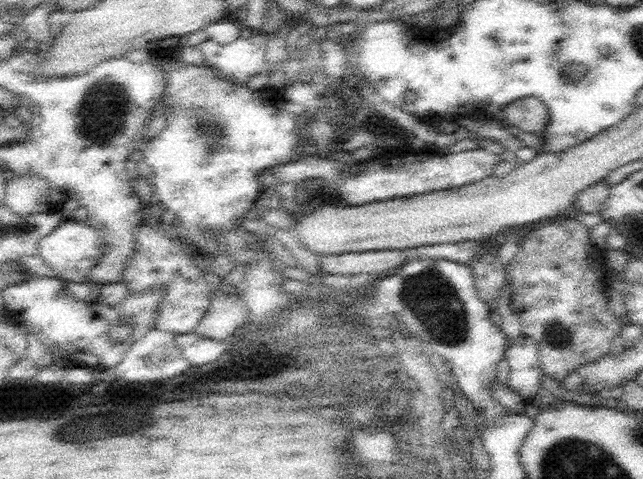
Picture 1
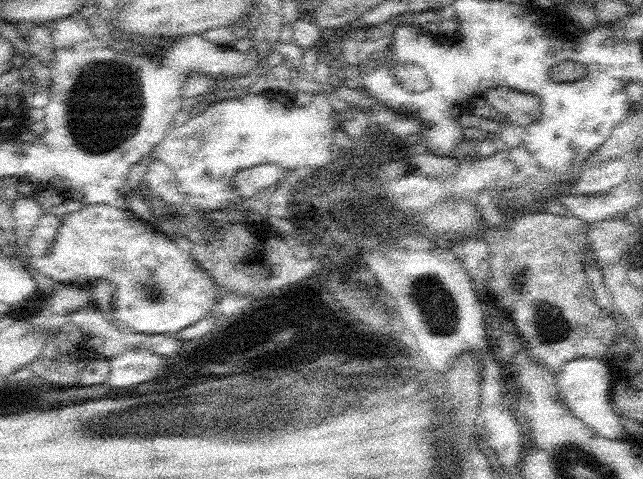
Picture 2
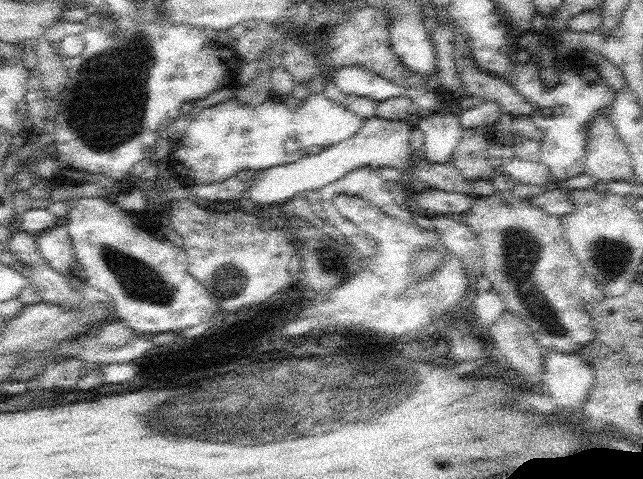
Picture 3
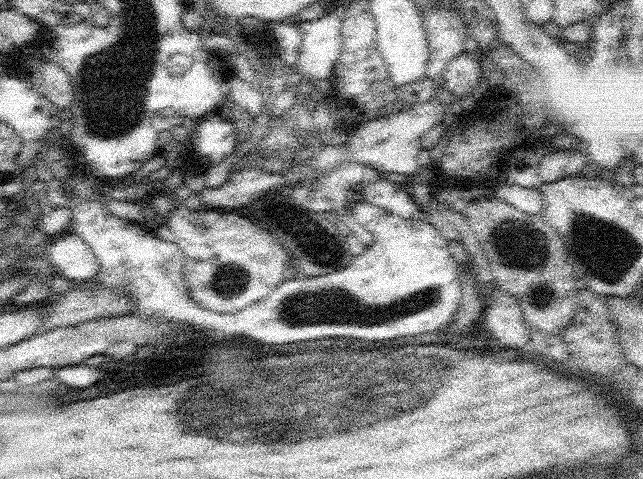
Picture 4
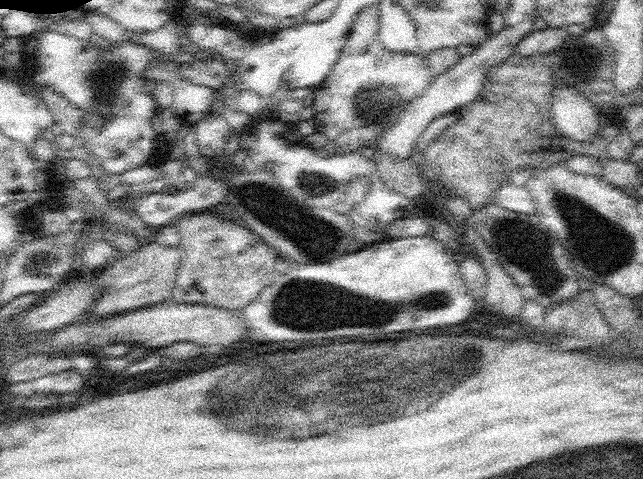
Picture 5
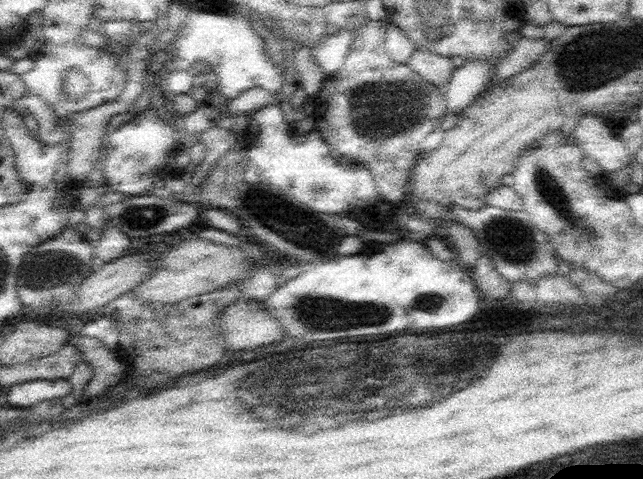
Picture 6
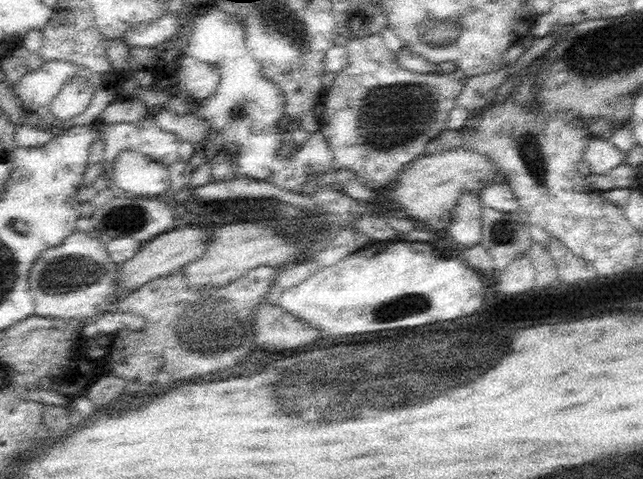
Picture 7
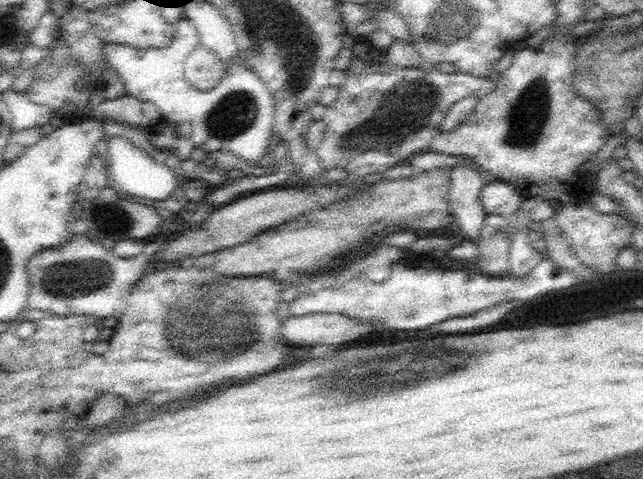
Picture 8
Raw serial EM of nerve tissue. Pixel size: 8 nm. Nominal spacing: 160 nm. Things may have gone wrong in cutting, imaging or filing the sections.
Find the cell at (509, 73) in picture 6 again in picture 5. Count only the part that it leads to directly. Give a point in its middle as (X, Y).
(540, 43)

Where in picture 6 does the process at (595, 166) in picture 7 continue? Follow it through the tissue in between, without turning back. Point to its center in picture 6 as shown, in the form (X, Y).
(596, 139)

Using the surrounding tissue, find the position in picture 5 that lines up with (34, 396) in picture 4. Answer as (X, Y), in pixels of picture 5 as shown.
(29, 397)

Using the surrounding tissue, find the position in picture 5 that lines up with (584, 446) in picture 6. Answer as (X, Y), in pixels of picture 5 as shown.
(586, 443)

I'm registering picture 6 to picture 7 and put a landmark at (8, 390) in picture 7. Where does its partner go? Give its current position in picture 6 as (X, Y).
(4, 393)

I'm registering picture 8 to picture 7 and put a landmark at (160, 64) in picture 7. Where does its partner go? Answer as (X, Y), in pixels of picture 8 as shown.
(158, 61)

